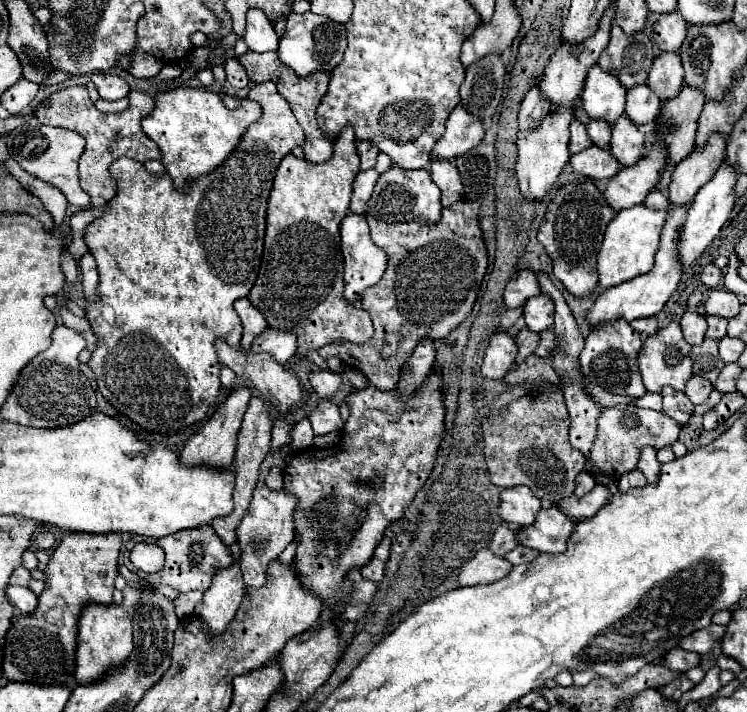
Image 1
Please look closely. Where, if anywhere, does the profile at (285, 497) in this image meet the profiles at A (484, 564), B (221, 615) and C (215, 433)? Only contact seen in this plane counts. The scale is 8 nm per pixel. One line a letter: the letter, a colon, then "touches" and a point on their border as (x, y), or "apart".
A: apart
B: touches (241, 574)
C: apart

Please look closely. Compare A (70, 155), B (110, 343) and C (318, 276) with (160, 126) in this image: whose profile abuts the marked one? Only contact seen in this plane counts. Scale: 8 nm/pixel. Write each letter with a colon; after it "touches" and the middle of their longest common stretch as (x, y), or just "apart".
A: apart
B: touches (226, 156)
C: apart

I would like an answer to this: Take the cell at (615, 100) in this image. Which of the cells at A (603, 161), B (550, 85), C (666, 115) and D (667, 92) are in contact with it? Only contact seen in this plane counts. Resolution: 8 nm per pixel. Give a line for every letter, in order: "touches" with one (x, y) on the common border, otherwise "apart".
A: apart
B: touches (583, 82)
C: apart
D: apart

